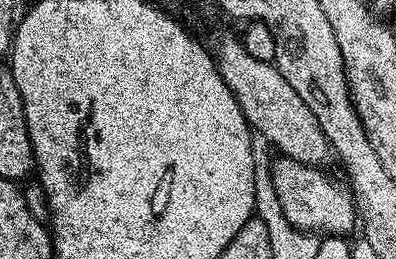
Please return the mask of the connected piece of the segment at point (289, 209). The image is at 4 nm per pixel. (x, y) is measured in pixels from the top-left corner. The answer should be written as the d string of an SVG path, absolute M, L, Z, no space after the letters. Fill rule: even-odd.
M278 156L271 161L270 179L276 188L276 196L280 200L280 208L284 212L284 216L293 224L297 230L307 232L317 232L322 236L346 236L349 230L355 229L356 223L359 221L357 209L354 205L354 195L349 185L337 182L334 178L329 178L325 174L325 169L317 166L306 166L302 162L297 162L285 156Z

